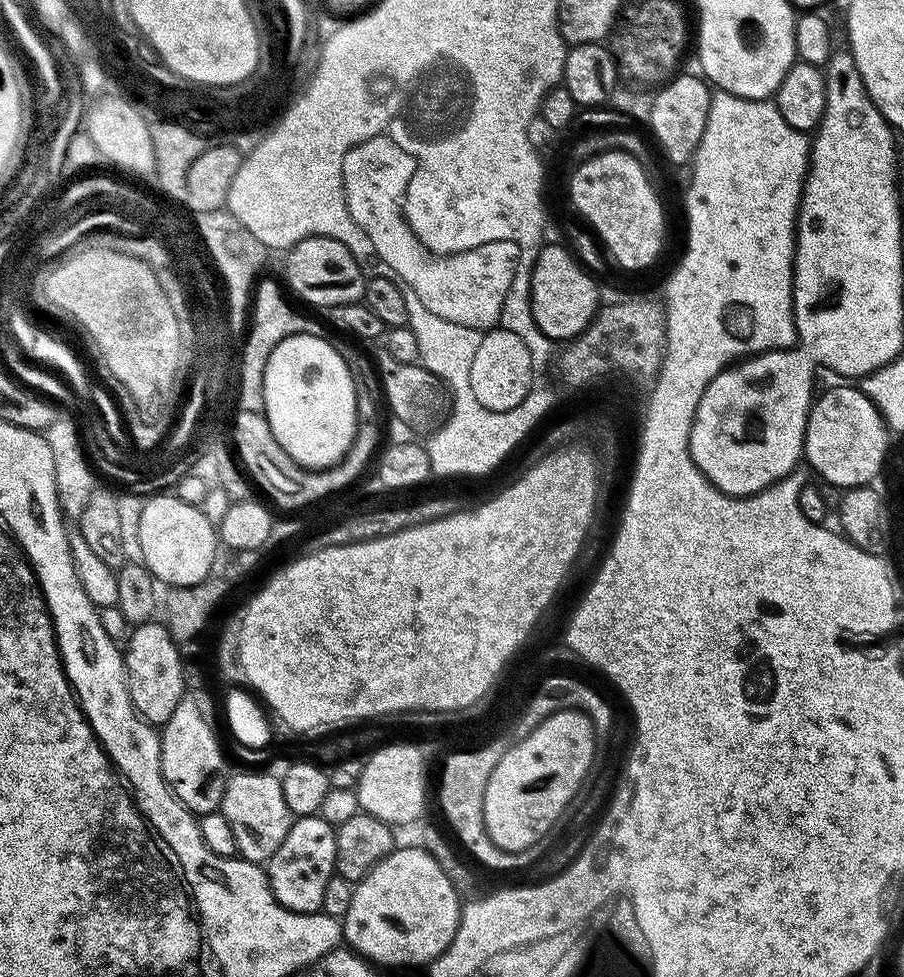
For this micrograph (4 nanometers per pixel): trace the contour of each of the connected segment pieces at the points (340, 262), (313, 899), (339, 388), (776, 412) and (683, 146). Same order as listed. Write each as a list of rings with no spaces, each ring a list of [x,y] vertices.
[[[311,236],[287,249],[288,261],[284,264],[284,276],[288,279],[287,287],[292,287],[293,297],[301,296],[317,310],[330,306],[342,306],[363,301],[365,269],[350,254],[350,250],[342,242],[325,236]]]
[[[318,814],[301,816],[293,819],[286,838],[282,838],[282,846],[274,850],[274,854],[266,861],[268,884],[272,895],[284,908],[292,912],[318,912],[322,906],[322,898],[326,891],[326,882],[330,882],[336,870],[336,828],[323,820]]]
[[[298,334],[286,338],[282,342],[278,342],[278,346],[274,346],[274,354],[270,354],[270,358],[266,362],[266,370],[264,371],[264,410],[263,419],[268,419],[267,431],[276,439],[278,446],[282,446],[282,450],[286,450],[286,454],[290,454],[290,458],[294,458],[294,462],[298,462],[305,470],[326,470],[343,458],[350,450],[350,446],[354,442],[354,434],[356,433],[356,387],[352,381],[350,370],[346,366],[341,349],[335,344],[332,345],[330,339],[323,336],[311,336],[310,334]]]
[[[799,347],[775,348],[772,352],[758,352],[755,356],[749,356],[727,368],[723,368],[712,379],[710,386],[706,386],[706,390],[698,402],[698,410],[694,414],[694,422],[690,426],[690,454],[692,455],[693,462],[698,466],[698,470],[702,470],[704,477],[719,492],[725,492],[727,496],[753,496],[797,471],[796,463],[801,463],[804,454],[804,435],[806,434],[808,411],[812,409],[814,399],[812,383],[816,380],[816,372],[818,373],[816,361]]]
[[[677,74],[653,95],[650,128],[672,166],[687,164],[695,157],[702,134],[706,130],[706,118],[710,114],[713,89],[709,81],[687,74]]]

